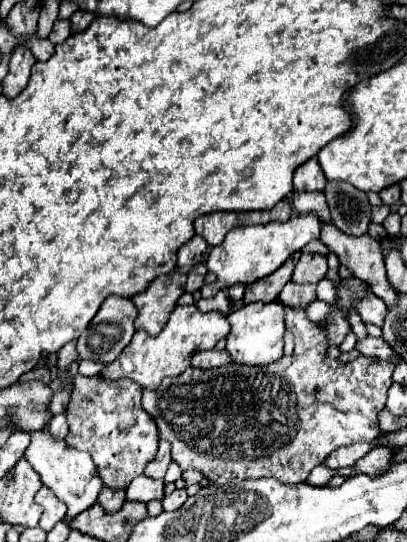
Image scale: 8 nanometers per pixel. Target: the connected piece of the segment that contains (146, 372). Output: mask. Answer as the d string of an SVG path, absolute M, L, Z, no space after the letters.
M175 306L167 324L157 336L149 336L145 330L137 330L131 344L103 368L101 378L129 378L143 388L157 388L165 376L179 376L189 368L191 356L199 350L211 350L229 332L229 322L217 312L199 312L195 306Z

